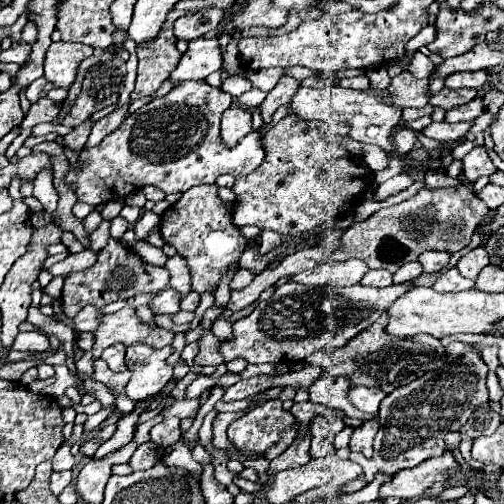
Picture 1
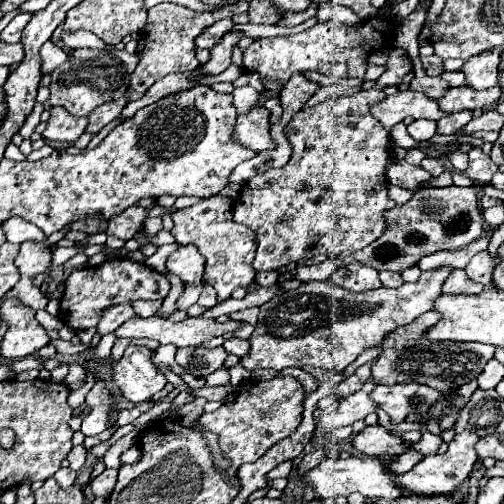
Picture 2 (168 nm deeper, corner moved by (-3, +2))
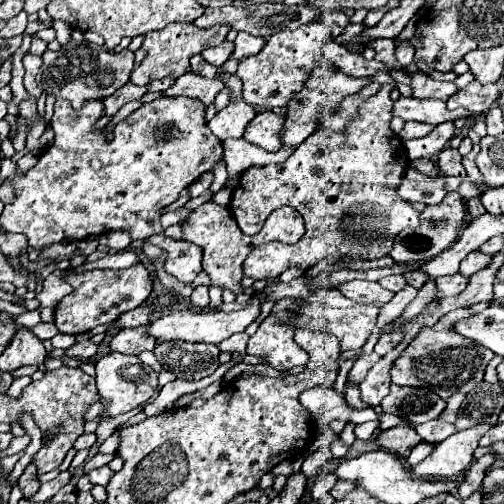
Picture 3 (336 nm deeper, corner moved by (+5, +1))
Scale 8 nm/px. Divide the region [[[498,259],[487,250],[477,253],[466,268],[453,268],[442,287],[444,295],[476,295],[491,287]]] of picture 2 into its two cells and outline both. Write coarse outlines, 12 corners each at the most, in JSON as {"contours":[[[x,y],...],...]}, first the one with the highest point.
{"contours":[[[485,250],[474,255],[464,271],[489,288],[498,259]],[[453,268],[442,287],[444,295],[476,295],[485,286]]]}

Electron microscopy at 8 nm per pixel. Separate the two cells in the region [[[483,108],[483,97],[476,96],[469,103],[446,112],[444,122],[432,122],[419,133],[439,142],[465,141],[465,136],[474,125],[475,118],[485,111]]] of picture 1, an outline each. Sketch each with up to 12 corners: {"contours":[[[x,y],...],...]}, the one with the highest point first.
{"contours":[[[483,97],[446,112],[444,122],[474,122],[485,109]],[[432,122],[419,132],[439,142],[465,141],[474,122]]]}

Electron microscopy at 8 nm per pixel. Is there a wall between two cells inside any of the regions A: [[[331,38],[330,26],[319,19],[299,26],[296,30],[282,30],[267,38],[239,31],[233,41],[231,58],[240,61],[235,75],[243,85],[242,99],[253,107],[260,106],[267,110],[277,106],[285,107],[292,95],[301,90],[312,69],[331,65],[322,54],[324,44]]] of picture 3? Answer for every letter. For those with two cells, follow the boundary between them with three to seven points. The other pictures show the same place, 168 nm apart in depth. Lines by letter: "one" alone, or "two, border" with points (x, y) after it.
A: two, border (266, 38), (263, 46), (258, 51), (244, 57), (240, 61)

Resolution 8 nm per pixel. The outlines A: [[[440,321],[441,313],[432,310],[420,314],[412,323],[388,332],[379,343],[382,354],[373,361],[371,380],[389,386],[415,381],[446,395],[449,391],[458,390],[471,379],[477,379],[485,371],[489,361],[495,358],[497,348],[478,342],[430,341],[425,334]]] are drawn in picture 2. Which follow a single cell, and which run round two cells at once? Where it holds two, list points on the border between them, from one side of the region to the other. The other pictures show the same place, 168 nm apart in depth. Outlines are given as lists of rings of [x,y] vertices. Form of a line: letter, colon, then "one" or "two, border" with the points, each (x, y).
A: one

